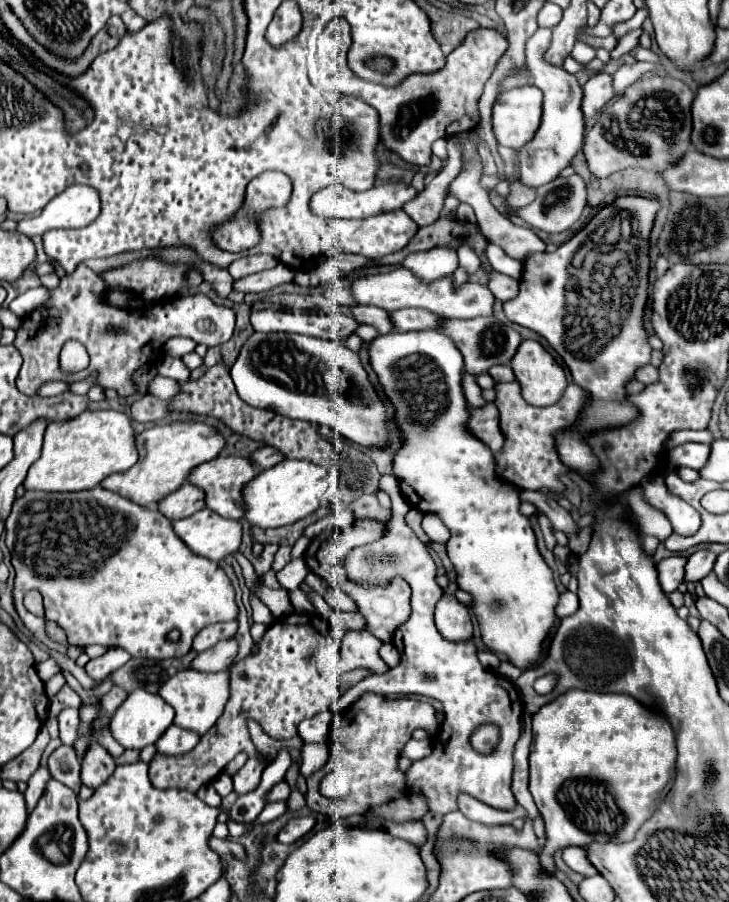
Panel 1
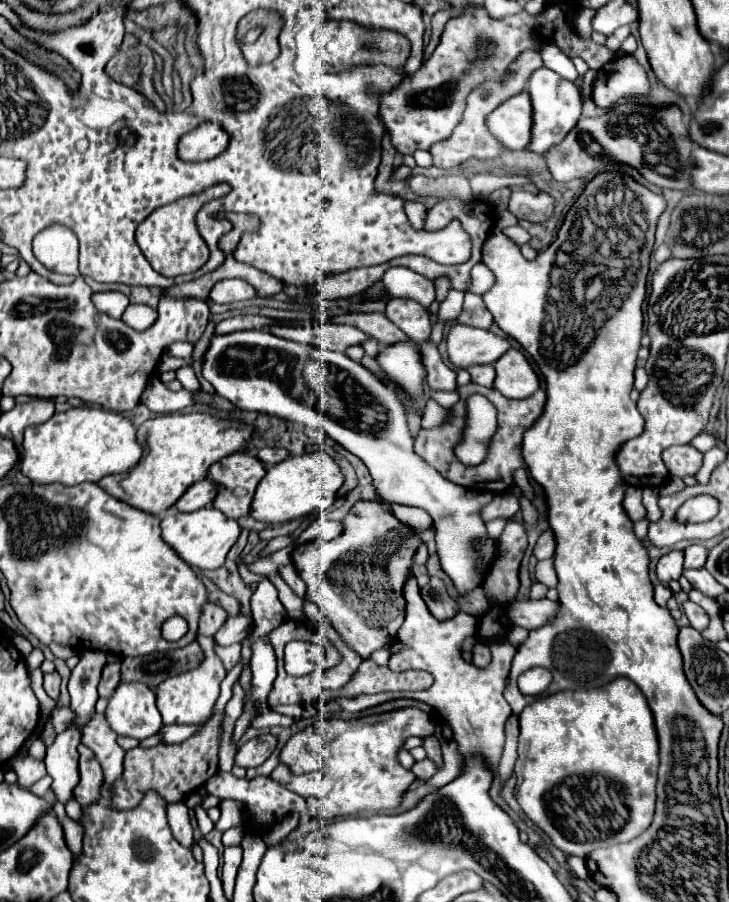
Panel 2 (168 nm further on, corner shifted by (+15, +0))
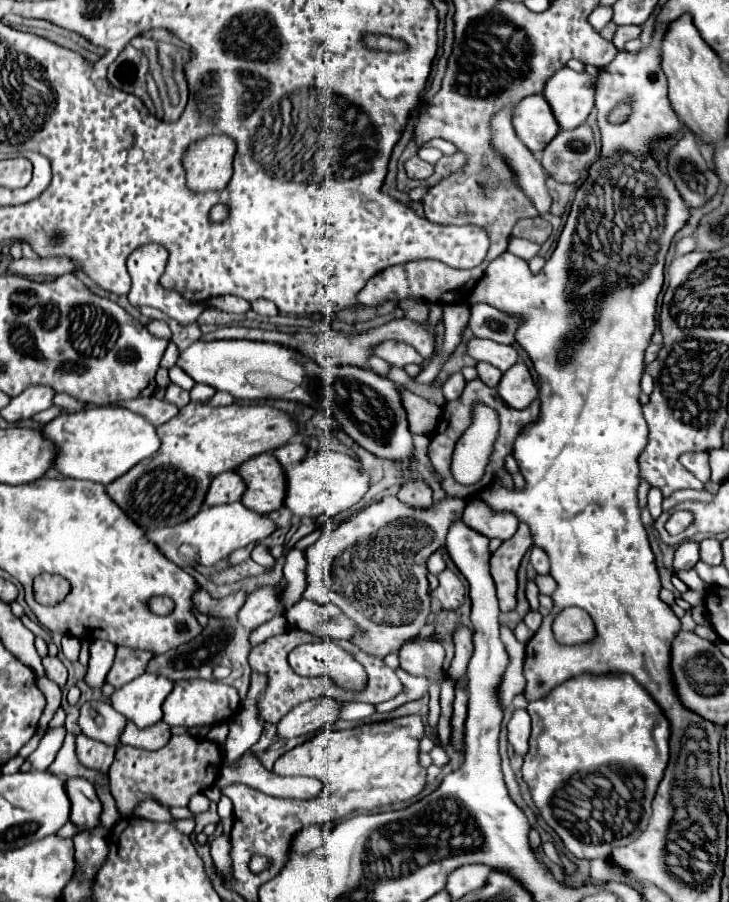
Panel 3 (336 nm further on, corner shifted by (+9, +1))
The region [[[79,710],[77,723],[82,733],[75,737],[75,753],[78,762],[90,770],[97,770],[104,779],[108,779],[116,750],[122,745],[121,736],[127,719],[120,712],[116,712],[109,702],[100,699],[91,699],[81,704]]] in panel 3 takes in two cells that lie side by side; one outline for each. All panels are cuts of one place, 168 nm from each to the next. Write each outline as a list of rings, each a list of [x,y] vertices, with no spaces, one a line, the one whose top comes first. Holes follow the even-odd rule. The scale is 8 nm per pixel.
[[[91,699],[81,704],[79,710],[77,723],[81,734],[114,748],[122,745],[121,736],[127,719],[116,712],[109,702]]]
[[[78,734],[75,737],[75,753],[78,762],[90,770],[97,770],[104,779],[109,777],[110,765],[113,764],[116,750],[117,748],[88,738],[85,734]]]

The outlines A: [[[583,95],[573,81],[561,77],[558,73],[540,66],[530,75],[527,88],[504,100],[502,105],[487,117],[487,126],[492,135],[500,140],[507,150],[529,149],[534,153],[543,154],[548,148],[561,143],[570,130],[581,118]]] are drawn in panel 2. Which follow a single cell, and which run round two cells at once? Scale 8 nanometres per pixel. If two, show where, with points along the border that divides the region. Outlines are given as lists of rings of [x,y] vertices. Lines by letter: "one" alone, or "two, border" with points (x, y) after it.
A: two, border (526, 88), (532, 107), (531, 138), (527, 148)

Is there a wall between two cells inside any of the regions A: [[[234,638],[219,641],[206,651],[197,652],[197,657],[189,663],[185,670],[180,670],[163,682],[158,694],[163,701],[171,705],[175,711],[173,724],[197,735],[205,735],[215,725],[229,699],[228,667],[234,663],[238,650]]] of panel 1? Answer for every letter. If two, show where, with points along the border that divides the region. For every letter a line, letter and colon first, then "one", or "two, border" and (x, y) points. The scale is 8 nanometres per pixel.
A: two, border (186, 667), (202, 672), (227, 670)

